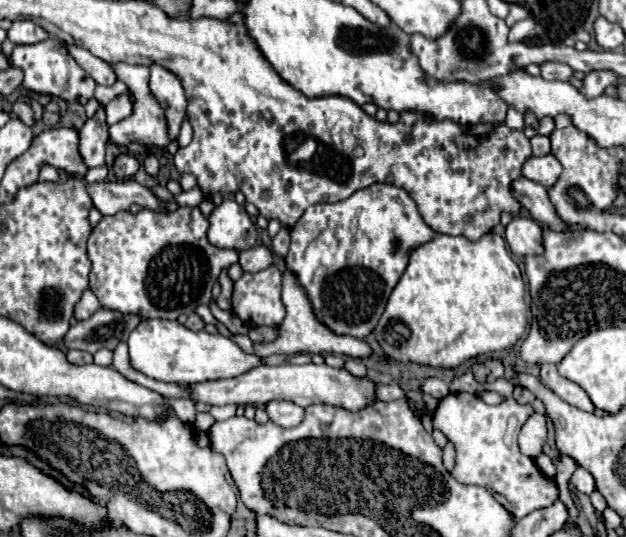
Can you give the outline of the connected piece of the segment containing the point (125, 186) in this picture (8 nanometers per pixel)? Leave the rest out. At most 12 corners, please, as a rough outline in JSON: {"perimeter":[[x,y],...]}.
{"perimeter":[[134,179],[86,183],[102,215],[128,211],[132,203],[162,211],[158,197]]}

